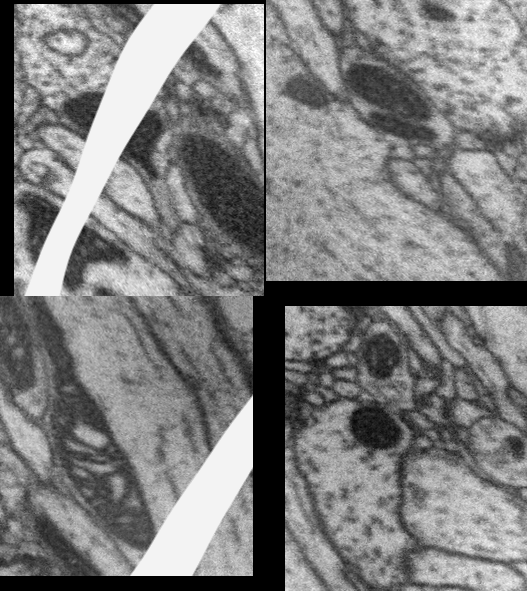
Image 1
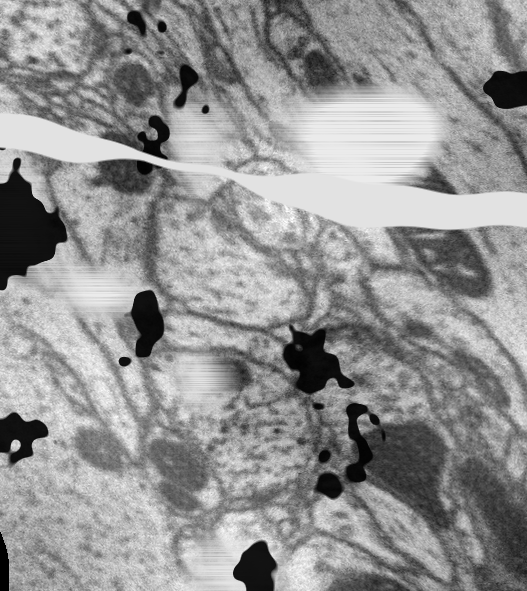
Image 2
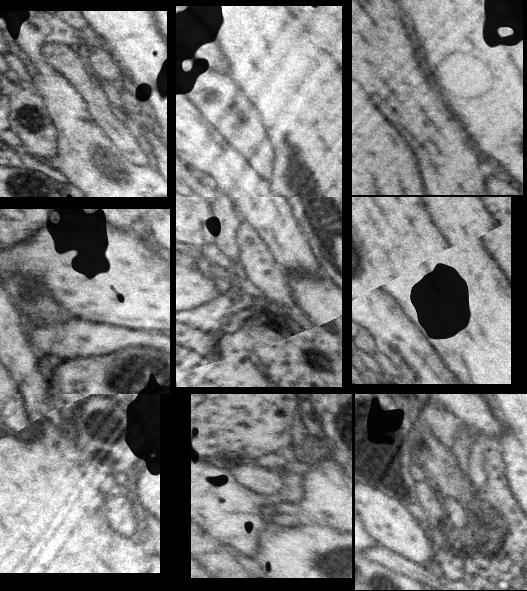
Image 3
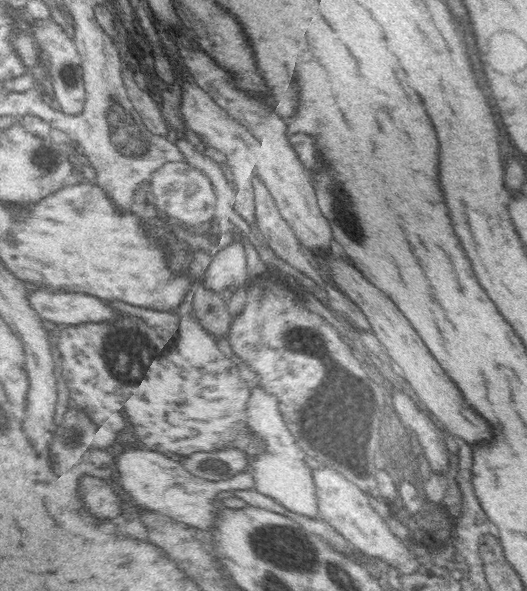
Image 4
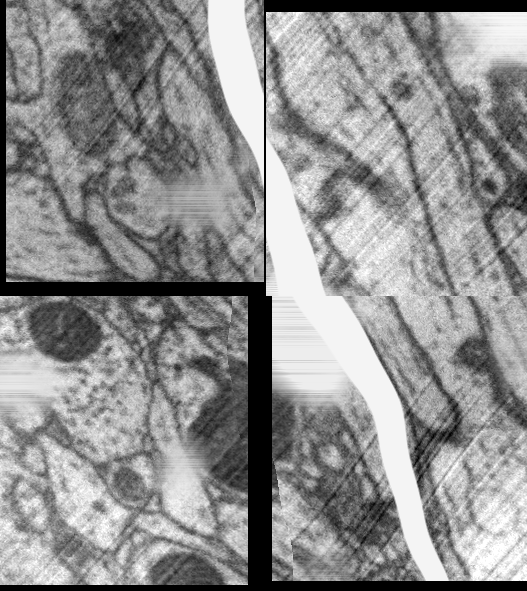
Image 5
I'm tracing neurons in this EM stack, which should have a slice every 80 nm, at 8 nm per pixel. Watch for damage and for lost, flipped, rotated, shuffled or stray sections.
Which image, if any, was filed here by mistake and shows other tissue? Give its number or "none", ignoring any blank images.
none

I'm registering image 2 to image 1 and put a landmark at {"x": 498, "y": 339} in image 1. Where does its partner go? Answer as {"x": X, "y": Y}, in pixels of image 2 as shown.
{"x": 257, "y": 77}

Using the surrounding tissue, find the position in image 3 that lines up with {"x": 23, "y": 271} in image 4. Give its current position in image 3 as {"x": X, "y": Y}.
{"x": 9, "y": 290}

